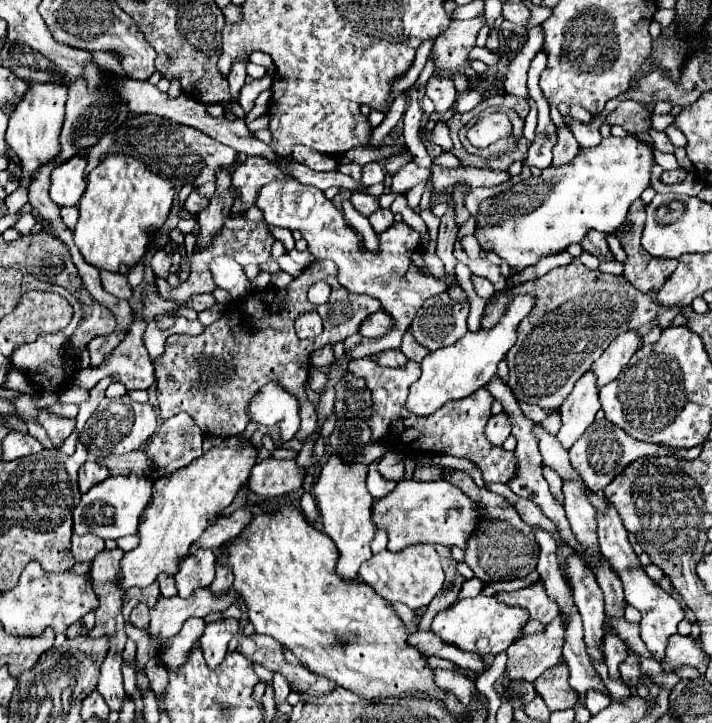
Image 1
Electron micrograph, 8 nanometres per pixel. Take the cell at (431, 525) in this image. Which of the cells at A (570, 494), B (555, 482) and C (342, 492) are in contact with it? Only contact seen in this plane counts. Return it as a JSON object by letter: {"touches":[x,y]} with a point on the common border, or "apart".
{"A":"apart","B":"apart","C":{"touches":[372,515]}}

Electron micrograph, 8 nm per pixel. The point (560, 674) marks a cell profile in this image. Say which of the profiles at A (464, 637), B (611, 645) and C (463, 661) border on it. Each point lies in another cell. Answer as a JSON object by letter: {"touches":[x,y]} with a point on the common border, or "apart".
{"A":"apart","B":"apart","C":"apart"}

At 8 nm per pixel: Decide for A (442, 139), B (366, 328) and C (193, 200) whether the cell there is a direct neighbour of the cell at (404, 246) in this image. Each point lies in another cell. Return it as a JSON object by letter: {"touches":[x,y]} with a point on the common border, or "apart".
{"A":"apart","B":{"touches":[388,329]},"C":"apart"}

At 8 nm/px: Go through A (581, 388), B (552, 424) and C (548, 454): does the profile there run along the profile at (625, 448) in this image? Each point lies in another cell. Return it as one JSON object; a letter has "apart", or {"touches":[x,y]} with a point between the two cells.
{"A":{"touches":[581,434]},"B":"apart","C":{"touches":[573,467]}}

